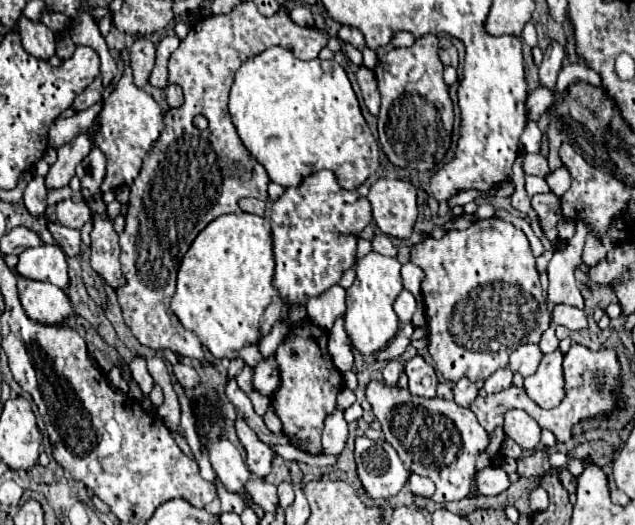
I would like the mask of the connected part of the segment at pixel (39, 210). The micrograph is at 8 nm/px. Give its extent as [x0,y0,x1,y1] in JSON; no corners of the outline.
[23,177,47,219]

